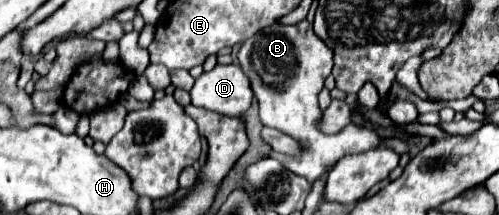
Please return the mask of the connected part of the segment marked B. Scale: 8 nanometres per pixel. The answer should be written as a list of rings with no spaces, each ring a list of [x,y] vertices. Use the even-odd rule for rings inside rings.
[[[303,20],[295,26],[273,24],[247,38],[237,52],[237,58],[243,72],[251,80],[251,88],[259,102],[261,122],[269,128],[283,130],[305,144],[305,152],[301,156],[275,156],[295,174],[313,182],[343,156],[377,146],[379,134],[355,124],[349,124],[349,132],[347,126],[341,130],[341,140],[335,140],[335,136],[325,136],[317,130],[317,120],[321,118],[317,94],[323,90],[325,78],[333,70],[333,50],[313,32],[311,22]]]

